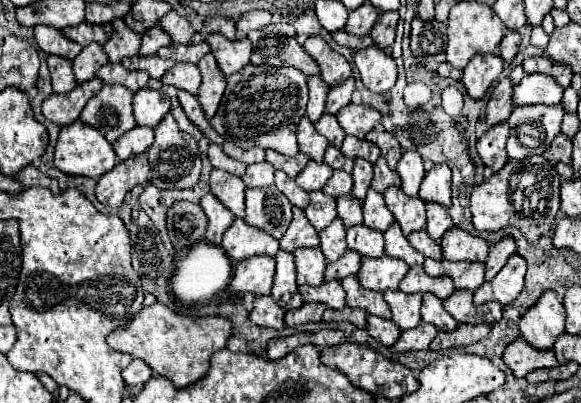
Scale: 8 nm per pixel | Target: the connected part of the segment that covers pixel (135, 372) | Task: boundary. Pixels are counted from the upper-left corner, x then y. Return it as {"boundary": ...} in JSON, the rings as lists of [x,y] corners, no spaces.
{"boundary":[[[132,360],[132,364],[128,368],[122,370],[122,378],[126,384],[136,386],[136,384],[146,384],[152,378],[152,370],[146,362],[142,360]]]}

